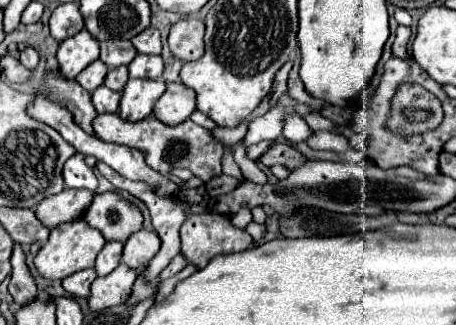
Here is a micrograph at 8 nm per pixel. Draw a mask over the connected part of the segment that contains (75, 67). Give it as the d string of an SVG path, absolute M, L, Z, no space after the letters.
M82 29L74 37L68 37L60 43L56 53L60 73L68 79L74 79L84 67L98 59L98 53L100 43L86 29Z

